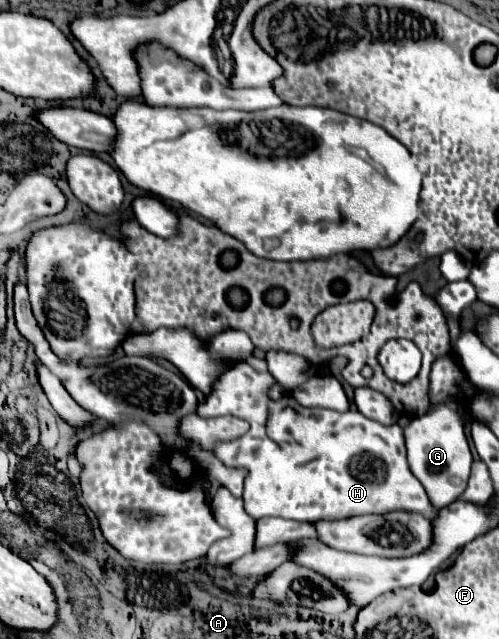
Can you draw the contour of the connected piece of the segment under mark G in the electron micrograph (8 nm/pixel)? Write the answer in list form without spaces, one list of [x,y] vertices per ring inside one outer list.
[[[447,400],[445,404],[433,406],[431,412],[413,418],[407,426],[403,426],[409,468],[415,474],[415,478],[419,478],[421,484],[427,488],[427,494],[431,496],[431,502],[437,508],[455,502],[463,488],[467,488],[467,476],[471,472],[473,462],[457,406],[457,400]]]

